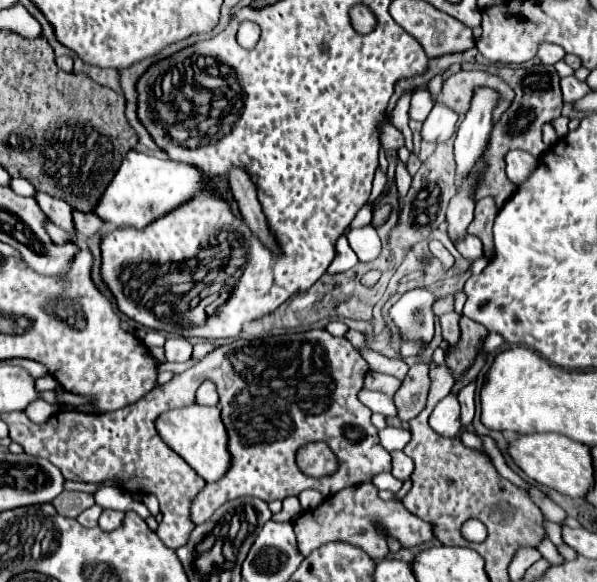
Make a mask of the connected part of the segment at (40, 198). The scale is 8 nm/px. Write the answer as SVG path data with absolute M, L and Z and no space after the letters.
M41 191L35 193L35 201L37 201L37 205L41 207L41 211L43 211L49 219L53 219L61 229L65 229L65 231L69 231L71 235L75 235L75 233L73 233L73 217L71 217L71 211L73 211L73 209L71 209L65 201L55 199L55 197L51 197L51 195L47 195L47 193L41 193Z

